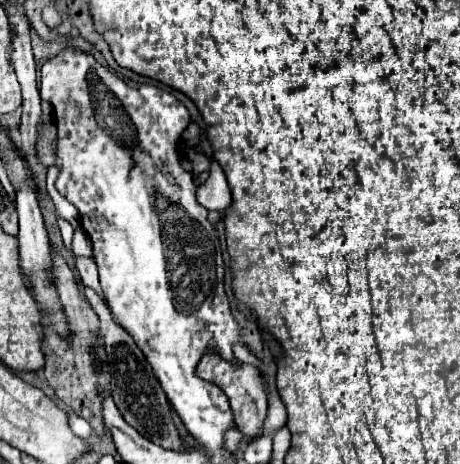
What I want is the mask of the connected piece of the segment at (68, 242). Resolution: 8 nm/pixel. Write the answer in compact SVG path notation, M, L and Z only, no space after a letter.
M56 212L56 223L60 229L61 236L64 242L64 246L66 246L66 250L72 254L72 234L74 234L74 228L70 226L70 223L62 218L60 218Z

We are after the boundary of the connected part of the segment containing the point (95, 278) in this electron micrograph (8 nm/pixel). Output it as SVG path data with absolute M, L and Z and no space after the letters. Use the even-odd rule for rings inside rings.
M72 256L74 264L79 272L81 282L84 286L92 286L100 298L104 298L100 290L99 275L96 262L88 256Z

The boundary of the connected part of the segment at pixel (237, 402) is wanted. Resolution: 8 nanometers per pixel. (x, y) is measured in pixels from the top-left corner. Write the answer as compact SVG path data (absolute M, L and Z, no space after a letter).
M204 358L204 362L200 362L200 366L196 366L196 376L220 384L222 390L228 394L232 412L236 414L236 426L240 426L240 430L244 430L244 434L256 436L256 432L262 428L266 408L268 408L266 390L264 390L260 372L250 364L240 366L240 370L232 370L232 366L228 366L228 362L220 362L220 358Z

